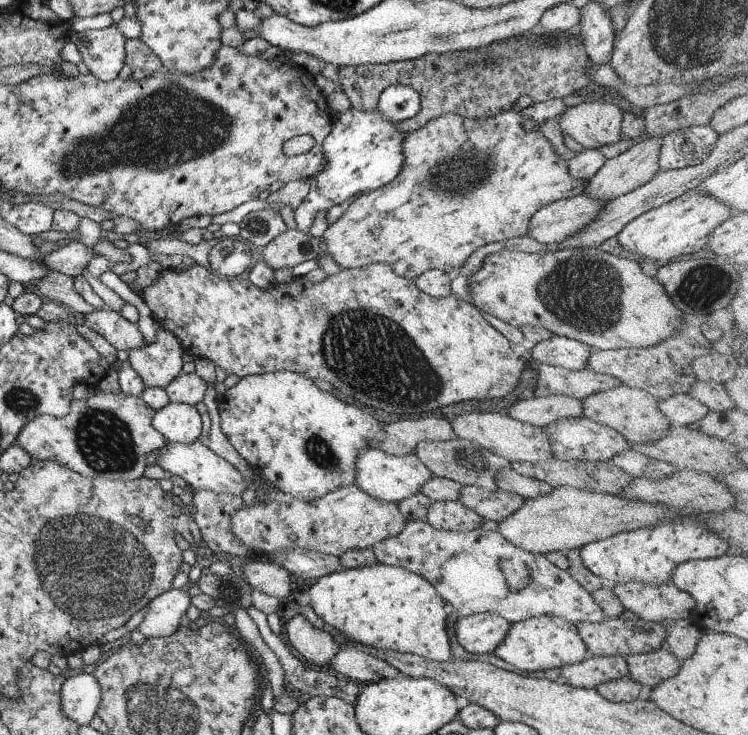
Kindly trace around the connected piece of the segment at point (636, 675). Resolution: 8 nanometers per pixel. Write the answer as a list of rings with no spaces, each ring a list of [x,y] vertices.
[[[660,648],[650,653],[626,656],[629,677],[641,686],[653,689],[662,681],[676,676],[681,667],[681,660],[667,648]]]

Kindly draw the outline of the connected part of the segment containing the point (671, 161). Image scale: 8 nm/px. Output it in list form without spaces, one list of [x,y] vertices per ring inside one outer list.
[[[708,125],[673,130],[663,138],[659,154],[660,169],[683,169],[704,162],[713,151],[719,134]]]

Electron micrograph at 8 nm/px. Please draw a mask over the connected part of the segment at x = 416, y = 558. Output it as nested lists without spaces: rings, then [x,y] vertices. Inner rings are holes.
[[[408,521],[403,531],[371,547],[378,563],[405,568],[422,575],[461,617],[494,613],[509,623],[535,616],[560,617],[579,622],[601,623],[606,619],[592,595],[567,570],[558,568],[545,555],[514,546],[497,531],[438,530],[426,521]]]

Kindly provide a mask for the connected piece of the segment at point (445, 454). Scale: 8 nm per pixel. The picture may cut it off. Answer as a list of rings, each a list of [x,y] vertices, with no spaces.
[[[456,438],[451,441],[422,441],[414,452],[416,456],[430,469],[434,477],[446,477],[462,486],[470,485],[487,491],[496,491],[496,475],[504,469],[512,469],[509,460],[486,450],[478,443]]]

